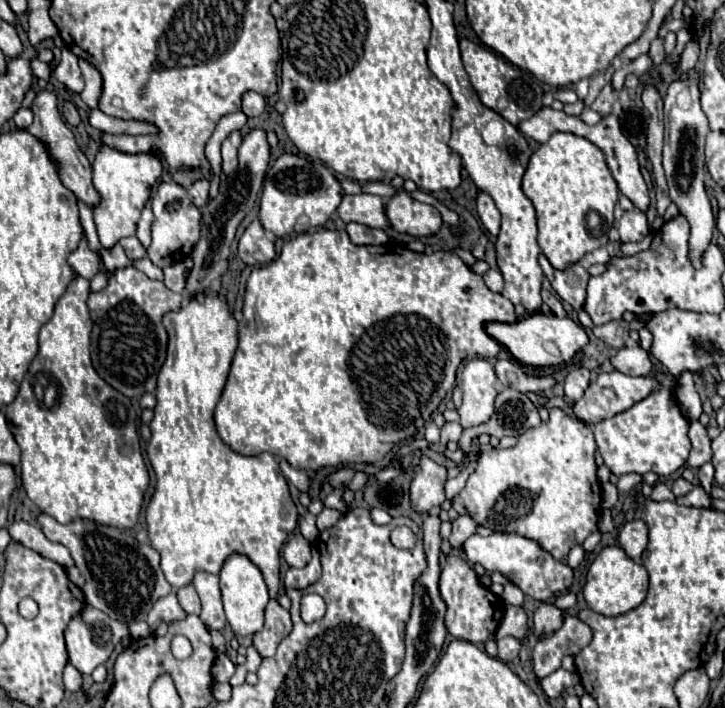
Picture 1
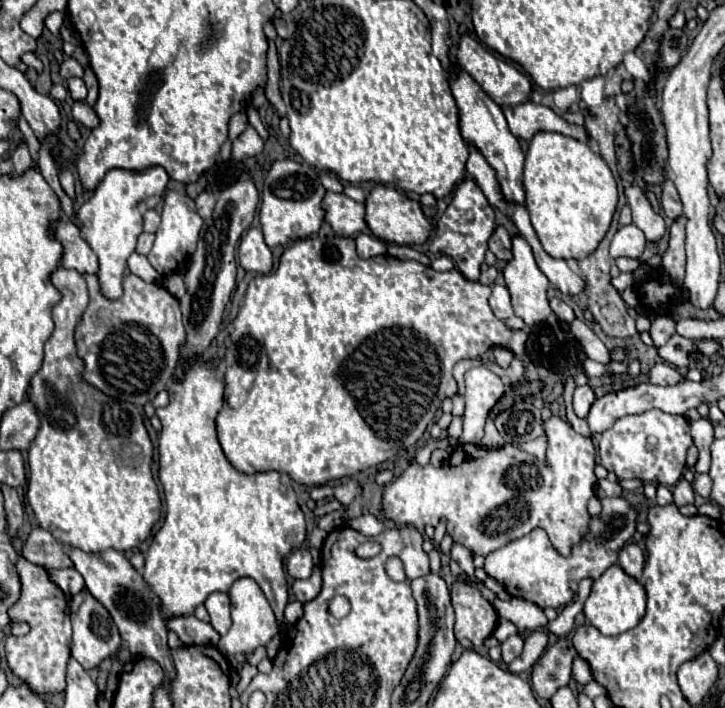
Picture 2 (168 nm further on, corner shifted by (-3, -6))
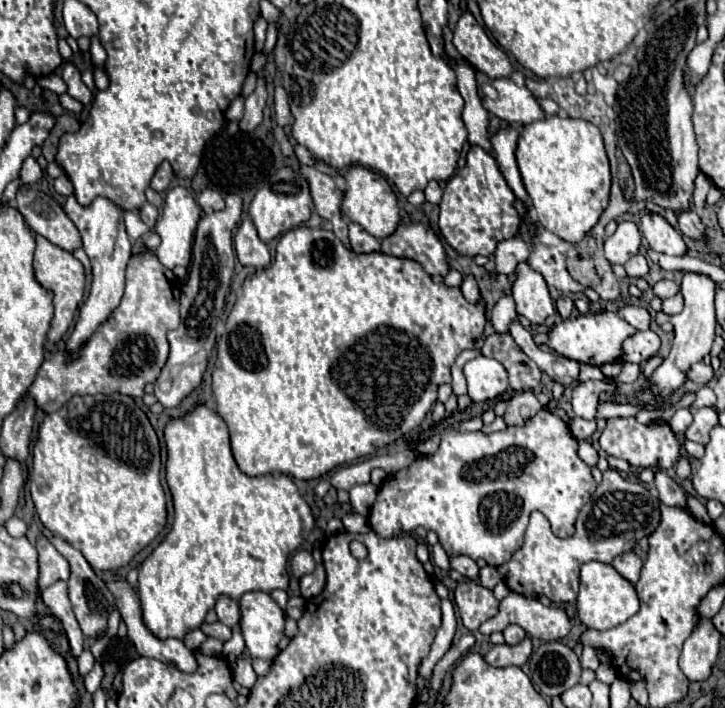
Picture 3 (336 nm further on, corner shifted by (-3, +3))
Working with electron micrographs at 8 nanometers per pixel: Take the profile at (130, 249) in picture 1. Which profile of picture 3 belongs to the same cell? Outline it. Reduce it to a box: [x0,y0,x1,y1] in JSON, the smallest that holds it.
[138,202,158,228]

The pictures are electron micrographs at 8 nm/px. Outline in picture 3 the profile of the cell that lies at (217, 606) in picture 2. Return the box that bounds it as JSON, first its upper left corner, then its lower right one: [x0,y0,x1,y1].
[216,596,240,626]

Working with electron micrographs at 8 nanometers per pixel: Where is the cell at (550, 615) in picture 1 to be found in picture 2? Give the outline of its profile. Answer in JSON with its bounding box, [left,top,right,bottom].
[508,631,548,673]

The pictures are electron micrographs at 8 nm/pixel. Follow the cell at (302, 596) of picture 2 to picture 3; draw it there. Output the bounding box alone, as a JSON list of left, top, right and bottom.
[300,564,326,600]

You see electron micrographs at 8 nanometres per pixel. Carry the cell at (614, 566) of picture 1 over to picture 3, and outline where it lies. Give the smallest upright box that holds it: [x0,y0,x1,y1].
[578,562,640,630]

